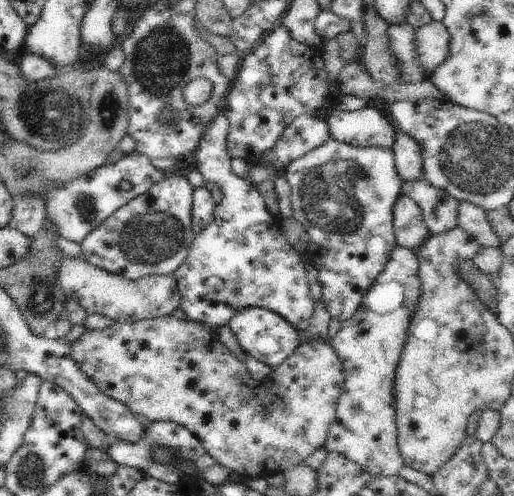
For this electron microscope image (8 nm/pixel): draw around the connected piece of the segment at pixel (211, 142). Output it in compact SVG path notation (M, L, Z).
M220 112L210 123L206 134L200 140L198 150L194 152L197 168L186 177L193 190L204 187L205 182L212 182L212 185L221 191L222 197L214 209L208 226L200 234L195 235L186 260L173 272L181 296L179 308L188 319L205 323L210 328L216 329L226 326L230 318L242 308L264 307L276 311L302 333L310 326L315 310L302 255L286 240L278 218L270 214L256 185L232 172L232 158L227 151L228 122L226 115Z

